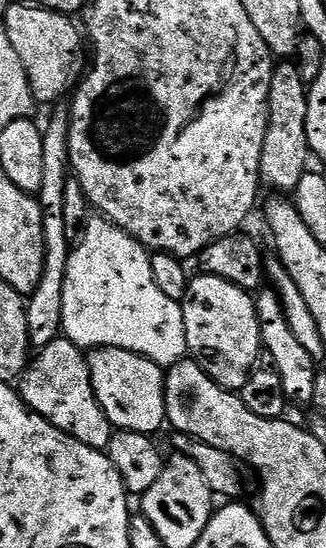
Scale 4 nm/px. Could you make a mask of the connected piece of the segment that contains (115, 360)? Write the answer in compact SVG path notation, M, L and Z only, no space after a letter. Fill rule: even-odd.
M98 348L87 355L87 360L98 404L116 430L133 430L152 436L160 425L165 425L165 371L158 364L122 348Z

